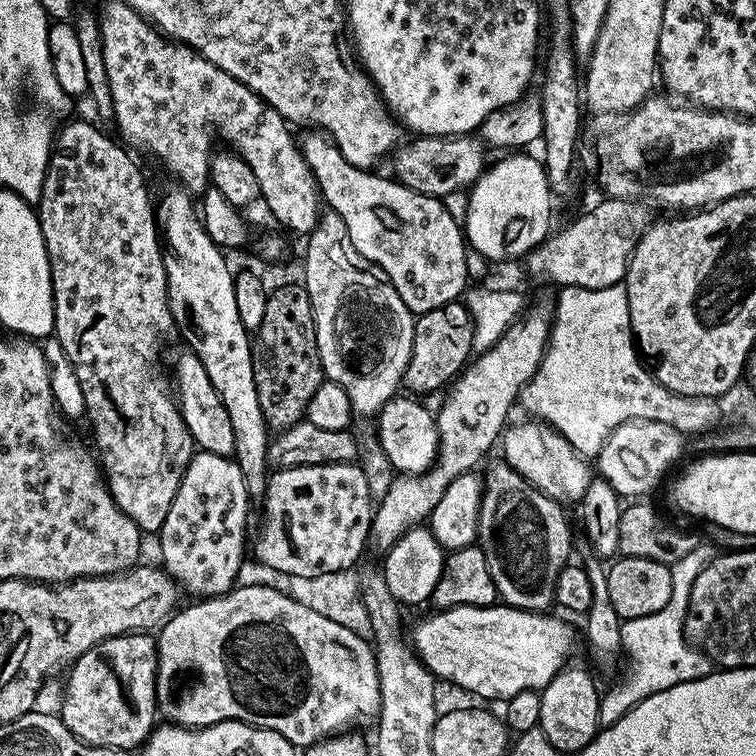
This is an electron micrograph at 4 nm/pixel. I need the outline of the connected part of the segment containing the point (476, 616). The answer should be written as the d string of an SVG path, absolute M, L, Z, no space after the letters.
M459 604L456 608L445 608L433 613L416 629L411 629L410 640L416 652L433 676L441 681L453 680L458 687L484 700L492 700L495 696L507 698L527 688L543 690L569 663L572 628L563 620L563 615L548 616L552 614L547 611L527 612L521 608L475 604Z

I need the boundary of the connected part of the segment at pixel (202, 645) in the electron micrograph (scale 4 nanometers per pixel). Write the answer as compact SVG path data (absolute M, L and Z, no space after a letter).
M236 586L223 596L210 596L199 602L192 602L189 608L181 607L179 611L168 617L159 629L158 651L156 653L156 707L159 715L169 724L179 724L182 728L205 728L218 722L240 720L244 724L253 724L255 728L274 730L282 734L297 749L303 750L329 736L343 734L355 729L359 720L375 721L380 715L380 678L376 668L376 653L373 645L365 637L354 634L354 630L346 630L346 626L338 626L331 618L325 618L310 606L302 606L302 602L294 602L286 594L274 590L270 586Z

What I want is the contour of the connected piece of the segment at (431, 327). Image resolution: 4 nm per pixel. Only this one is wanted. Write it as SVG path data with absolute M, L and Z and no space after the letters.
M464 302L443 304L429 312L419 313L414 326L414 346L410 362L404 371L403 387L409 388L409 393L420 394L418 392L434 392L440 387L443 389L449 382L455 381L473 355L475 330L472 313Z

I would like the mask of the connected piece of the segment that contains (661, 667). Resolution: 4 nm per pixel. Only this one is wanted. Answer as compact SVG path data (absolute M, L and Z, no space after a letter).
M697 543L696 548L679 559L671 567L671 598L662 609L655 614L641 618L625 620L621 623L622 646L629 654L632 666L632 679L626 688L618 694L605 691L600 698L599 724L601 729L609 728L629 710L639 705L646 698L668 690L682 682L697 681L714 670L714 665L704 652L695 649L684 634L685 618L688 616L690 590L693 589L694 578L702 572L709 561L715 559L716 552L711 543Z

